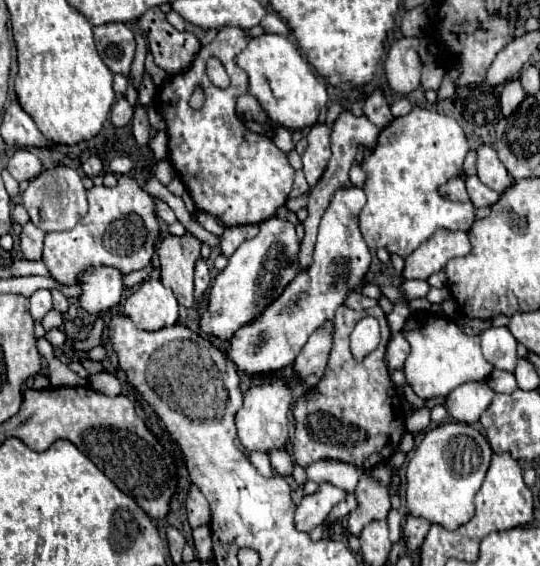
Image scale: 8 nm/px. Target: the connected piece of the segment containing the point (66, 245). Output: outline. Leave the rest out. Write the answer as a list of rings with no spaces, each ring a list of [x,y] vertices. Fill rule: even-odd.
[[[121,175],[115,187],[93,187],[87,195],[89,213],[73,229],[45,235],[43,261],[53,279],[63,285],[77,285],[85,271],[101,265],[115,267],[123,275],[145,269],[151,263],[159,239],[159,225],[151,197],[127,175]]]

